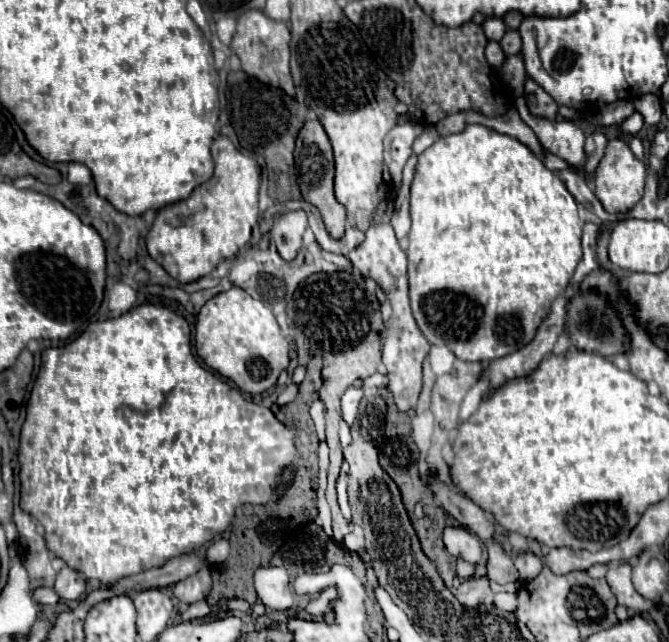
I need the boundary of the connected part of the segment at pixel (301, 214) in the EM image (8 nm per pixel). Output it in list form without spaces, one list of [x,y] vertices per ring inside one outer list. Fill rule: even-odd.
[[[303,209],[289,211],[289,213],[275,217],[269,233],[277,245],[279,255],[285,261],[295,259],[297,251],[301,249],[301,237],[303,237],[305,229],[307,229],[307,215]]]

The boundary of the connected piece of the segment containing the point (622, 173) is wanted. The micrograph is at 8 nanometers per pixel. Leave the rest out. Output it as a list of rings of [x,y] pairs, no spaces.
[[[613,137],[607,143],[605,155],[595,171],[595,179],[593,179],[593,189],[597,199],[603,203],[607,213],[621,213],[621,211],[629,211],[641,197],[643,197],[643,187],[645,187],[645,163],[639,161],[629,145],[619,139]]]

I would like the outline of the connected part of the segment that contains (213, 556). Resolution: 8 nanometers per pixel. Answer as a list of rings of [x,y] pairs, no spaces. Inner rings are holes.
[[[219,539],[212,543],[206,551],[206,561],[210,565],[223,563],[230,553],[230,543],[226,539]]]

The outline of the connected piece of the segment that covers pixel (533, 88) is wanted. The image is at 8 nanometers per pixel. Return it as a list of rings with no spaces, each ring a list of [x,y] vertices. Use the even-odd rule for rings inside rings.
[[[533,79],[525,81],[525,99],[531,113],[537,113],[539,117],[557,117],[557,103],[553,97],[549,97]]]

